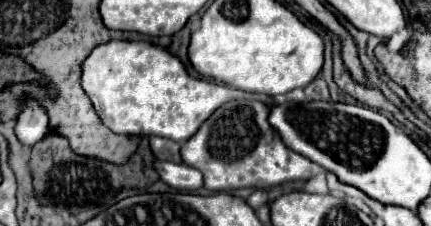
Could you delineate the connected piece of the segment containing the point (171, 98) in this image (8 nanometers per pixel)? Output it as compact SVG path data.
M109 41L109 43L97 45L97 49L93 49L81 65L81 87L91 99L97 115L101 117L101 123L113 133L145 135L145 137L157 135L157 137L173 139L177 143L185 143L193 135L193 131L197 131L199 125L217 107L239 97L237 89L219 85L215 81L189 77L177 57L143 41Z

